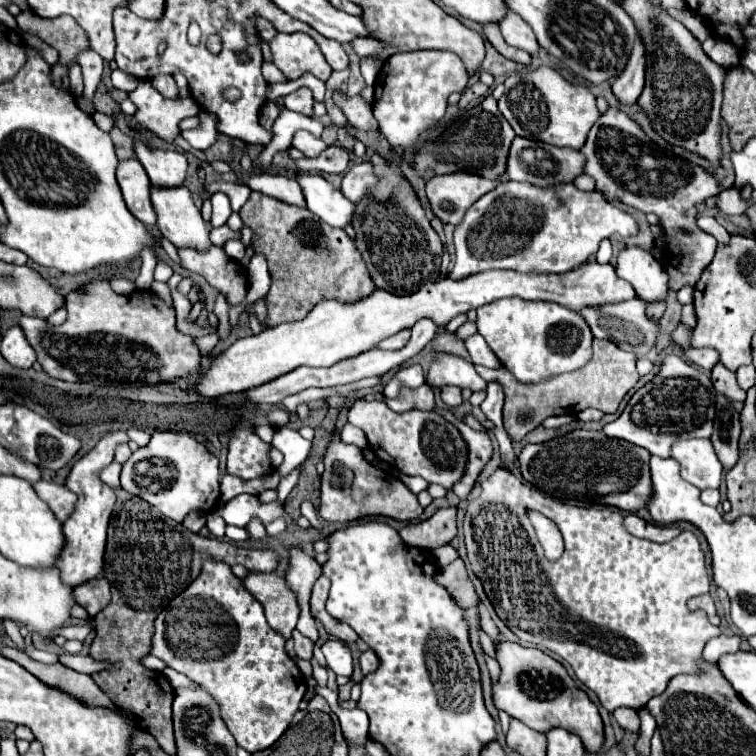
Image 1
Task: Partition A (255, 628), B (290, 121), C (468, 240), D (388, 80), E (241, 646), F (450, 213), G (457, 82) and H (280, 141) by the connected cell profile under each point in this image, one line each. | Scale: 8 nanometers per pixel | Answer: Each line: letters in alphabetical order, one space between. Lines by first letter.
A E
B H
C
D G
F

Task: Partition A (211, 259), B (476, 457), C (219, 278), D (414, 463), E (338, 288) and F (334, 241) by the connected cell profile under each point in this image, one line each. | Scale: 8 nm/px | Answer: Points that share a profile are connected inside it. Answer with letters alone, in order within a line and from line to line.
A C
B
D
E F

